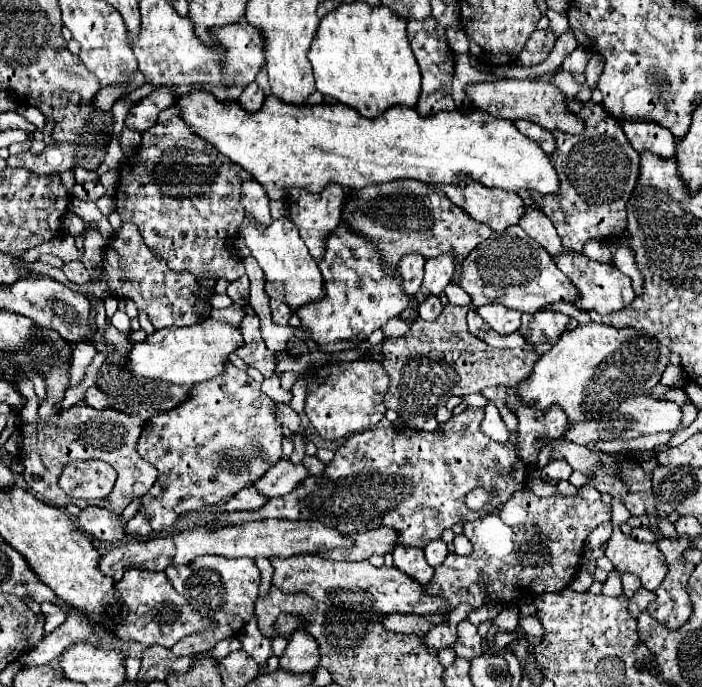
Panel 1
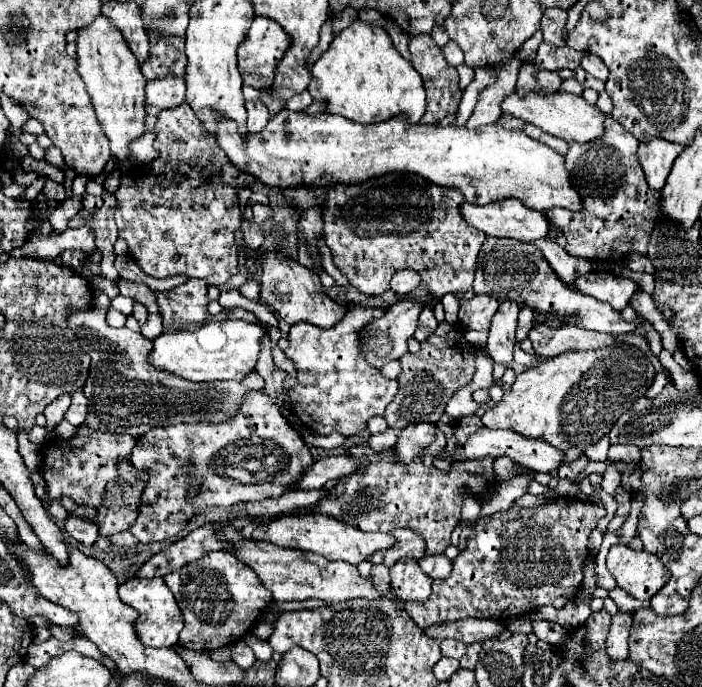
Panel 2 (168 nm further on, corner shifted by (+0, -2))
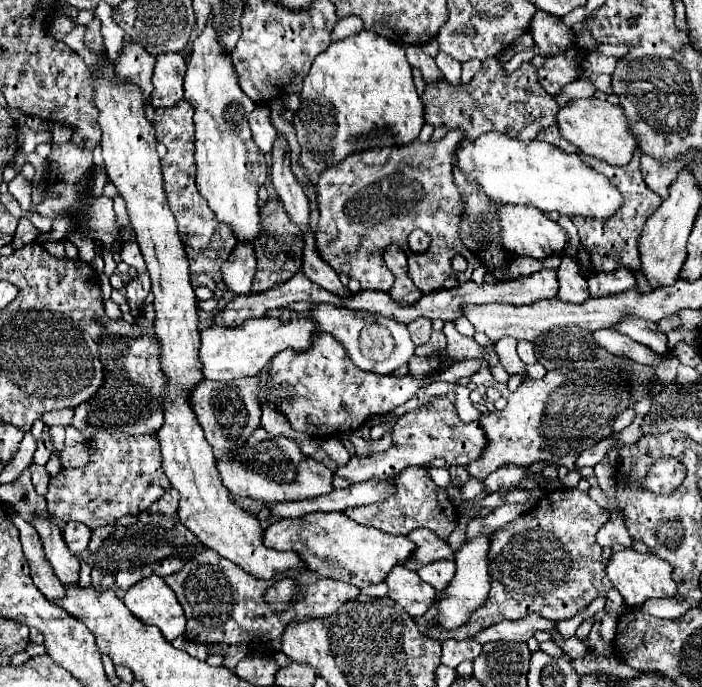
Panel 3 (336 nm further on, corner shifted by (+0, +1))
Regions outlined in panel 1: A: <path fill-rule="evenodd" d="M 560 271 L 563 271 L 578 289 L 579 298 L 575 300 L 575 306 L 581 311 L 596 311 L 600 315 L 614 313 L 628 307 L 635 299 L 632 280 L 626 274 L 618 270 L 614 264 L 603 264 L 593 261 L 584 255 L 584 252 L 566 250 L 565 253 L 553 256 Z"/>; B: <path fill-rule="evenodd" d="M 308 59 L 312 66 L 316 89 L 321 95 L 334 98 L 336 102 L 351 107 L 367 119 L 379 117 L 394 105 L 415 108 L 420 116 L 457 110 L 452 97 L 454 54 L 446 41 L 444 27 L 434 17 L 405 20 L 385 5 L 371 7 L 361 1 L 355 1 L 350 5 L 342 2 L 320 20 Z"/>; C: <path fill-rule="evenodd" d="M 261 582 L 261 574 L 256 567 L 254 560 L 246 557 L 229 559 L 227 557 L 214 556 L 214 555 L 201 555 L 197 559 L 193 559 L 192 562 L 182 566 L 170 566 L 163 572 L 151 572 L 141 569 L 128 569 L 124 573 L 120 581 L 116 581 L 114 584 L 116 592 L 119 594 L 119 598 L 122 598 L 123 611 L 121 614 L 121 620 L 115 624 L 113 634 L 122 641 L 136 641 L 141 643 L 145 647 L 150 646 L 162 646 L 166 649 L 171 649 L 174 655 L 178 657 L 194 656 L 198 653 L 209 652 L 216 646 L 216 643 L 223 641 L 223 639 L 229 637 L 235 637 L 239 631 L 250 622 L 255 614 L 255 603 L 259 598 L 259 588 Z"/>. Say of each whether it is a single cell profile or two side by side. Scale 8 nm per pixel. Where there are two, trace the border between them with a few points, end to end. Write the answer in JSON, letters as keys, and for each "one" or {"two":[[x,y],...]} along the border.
{"A":"one","B":{"two":[[407,20],[405,27],[406,36],[420,71],[420,93],[415,108]]},"C":{"two":[[163,572],[171,586],[200,615],[214,624],[209,629],[182,637],[172,649]]}}

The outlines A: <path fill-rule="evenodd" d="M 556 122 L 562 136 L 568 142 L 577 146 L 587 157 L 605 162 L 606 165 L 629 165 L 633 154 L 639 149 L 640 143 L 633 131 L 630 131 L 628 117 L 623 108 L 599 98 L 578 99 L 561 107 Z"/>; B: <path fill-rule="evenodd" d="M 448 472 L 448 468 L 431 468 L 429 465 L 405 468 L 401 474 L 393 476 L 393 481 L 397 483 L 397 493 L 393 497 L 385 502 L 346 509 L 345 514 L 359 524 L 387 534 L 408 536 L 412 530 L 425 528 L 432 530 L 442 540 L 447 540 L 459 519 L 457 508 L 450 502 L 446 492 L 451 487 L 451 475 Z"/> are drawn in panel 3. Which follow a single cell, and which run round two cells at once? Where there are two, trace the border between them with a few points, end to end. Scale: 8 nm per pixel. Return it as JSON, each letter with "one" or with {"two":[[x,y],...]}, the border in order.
{"A":"one","B":{"two":[[425,467],[425,471],[433,482],[439,487],[446,489]]}}

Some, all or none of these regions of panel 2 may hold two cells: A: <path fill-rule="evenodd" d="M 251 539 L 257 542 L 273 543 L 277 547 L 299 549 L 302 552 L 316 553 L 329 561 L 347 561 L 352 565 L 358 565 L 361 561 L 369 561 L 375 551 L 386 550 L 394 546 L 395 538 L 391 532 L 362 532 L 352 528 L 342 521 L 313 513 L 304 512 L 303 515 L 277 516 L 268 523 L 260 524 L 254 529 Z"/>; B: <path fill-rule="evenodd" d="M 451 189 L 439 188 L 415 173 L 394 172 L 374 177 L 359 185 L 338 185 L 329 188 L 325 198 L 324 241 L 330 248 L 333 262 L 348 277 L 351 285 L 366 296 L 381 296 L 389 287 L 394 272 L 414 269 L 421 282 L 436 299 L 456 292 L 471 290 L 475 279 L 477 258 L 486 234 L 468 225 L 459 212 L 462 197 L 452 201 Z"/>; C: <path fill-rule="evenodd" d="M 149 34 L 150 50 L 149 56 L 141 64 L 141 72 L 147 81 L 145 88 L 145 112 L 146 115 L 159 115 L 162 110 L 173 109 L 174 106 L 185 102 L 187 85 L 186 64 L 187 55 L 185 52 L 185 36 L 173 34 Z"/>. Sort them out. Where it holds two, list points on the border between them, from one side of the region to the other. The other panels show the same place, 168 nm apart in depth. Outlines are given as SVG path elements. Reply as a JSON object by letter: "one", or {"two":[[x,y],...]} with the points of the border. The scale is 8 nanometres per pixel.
{"A":"one","B":"one","C":{"two":[[184,79],[174,76],[163,76],[160,79],[147,82]]}}

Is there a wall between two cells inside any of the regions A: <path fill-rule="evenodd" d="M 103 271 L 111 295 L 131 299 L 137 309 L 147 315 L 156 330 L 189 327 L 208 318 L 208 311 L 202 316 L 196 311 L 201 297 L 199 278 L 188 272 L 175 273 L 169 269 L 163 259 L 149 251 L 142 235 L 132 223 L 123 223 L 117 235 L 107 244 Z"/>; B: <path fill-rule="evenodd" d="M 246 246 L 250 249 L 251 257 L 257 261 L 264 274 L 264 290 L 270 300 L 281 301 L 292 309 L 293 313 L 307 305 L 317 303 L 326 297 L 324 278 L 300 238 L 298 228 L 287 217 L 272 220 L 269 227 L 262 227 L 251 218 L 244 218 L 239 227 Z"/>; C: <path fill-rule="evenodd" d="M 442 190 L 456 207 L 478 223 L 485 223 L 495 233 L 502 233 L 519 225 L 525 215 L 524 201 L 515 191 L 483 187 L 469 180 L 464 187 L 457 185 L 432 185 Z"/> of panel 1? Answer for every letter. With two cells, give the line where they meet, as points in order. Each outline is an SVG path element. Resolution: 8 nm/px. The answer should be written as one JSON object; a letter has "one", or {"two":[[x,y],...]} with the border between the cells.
{"A":"one","B":"one","C":"one"}

